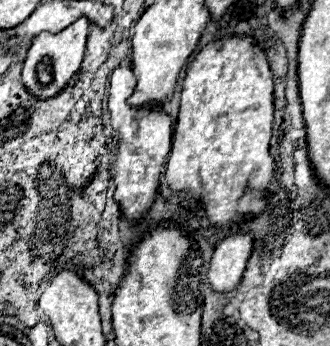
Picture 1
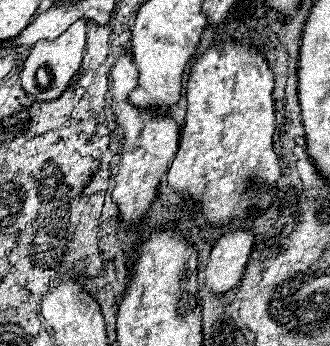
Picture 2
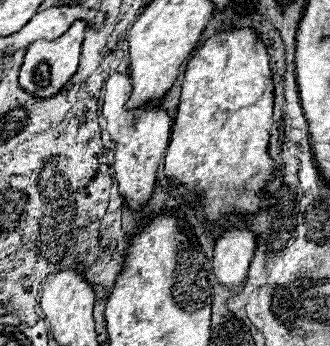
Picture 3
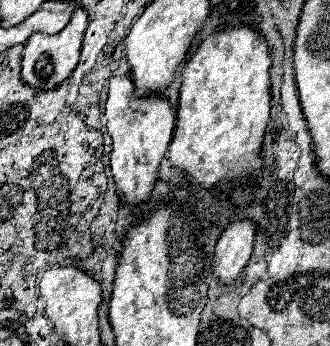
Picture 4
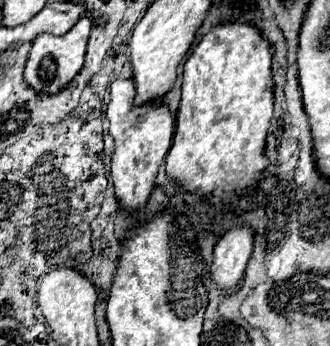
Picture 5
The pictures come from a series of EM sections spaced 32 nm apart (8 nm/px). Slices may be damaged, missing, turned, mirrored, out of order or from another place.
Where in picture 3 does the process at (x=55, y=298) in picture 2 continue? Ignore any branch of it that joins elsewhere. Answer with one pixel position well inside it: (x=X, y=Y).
(x=68, y=303)

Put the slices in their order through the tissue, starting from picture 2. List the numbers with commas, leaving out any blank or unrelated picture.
2, 1, 3, 5, 4

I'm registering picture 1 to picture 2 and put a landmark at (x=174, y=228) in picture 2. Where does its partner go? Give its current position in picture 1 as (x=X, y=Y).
(x=177, y=231)

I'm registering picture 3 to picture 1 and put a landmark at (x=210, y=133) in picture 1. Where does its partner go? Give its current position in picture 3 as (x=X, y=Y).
(x=209, y=129)

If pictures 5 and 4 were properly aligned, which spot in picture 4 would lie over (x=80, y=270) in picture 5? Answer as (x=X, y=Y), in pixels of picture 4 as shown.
(x=82, y=270)

